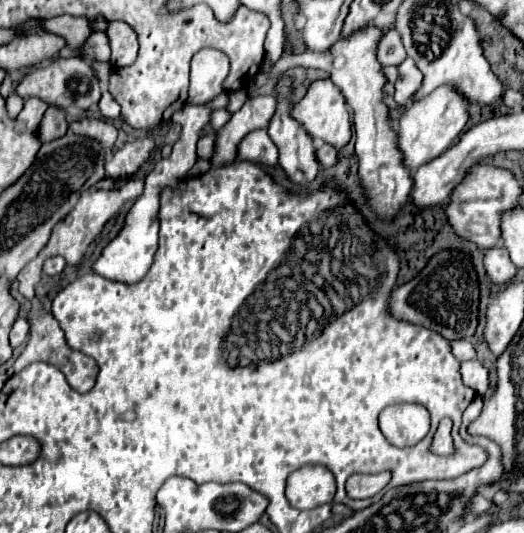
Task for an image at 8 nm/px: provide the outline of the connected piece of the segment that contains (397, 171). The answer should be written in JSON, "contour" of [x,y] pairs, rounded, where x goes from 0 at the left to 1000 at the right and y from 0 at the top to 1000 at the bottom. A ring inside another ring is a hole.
{"contour":[[[702,43],[687,58],[676,58],[668,69],[649,69],[637,88],[618,99],[580,96],[573,101],[540,103],[519,129],[517,146],[531,146],[559,126],[599,126],[630,137],[630,148],[649,163],[664,197],[676,212],[679,242],[679,291],[687,302],[687,336],[698,355],[702,381],[721,396],[733,415],[748,415],[763,388],[782,370],[786,325],[771,310],[767,287],[760,283],[760,246],[744,227],[744,205],[733,193],[733,159],[740,156],[729,137],[729,118],[721,114],[721,84],[733,69],[737,51]]]}

